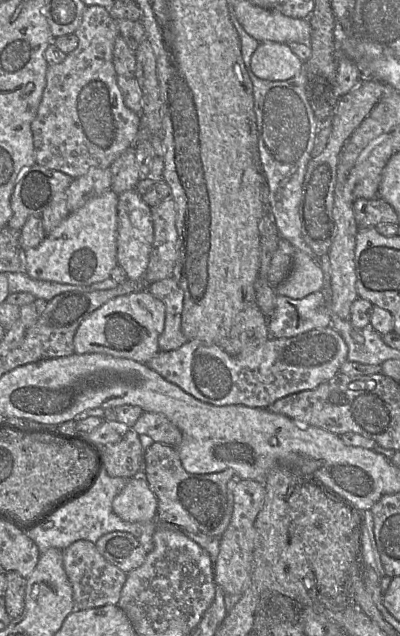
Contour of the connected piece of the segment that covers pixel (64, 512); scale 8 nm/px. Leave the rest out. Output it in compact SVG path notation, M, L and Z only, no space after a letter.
M103 467L98 480L88 494L60 509L47 522L27 531L26 535L36 543L41 554L49 548L64 551L78 540L87 540L95 544L101 536L107 533L125 531L135 536L148 554L154 548L153 536L159 524L158 520L127 522L117 516L112 509L113 499L122 491L128 480L109 476Z

